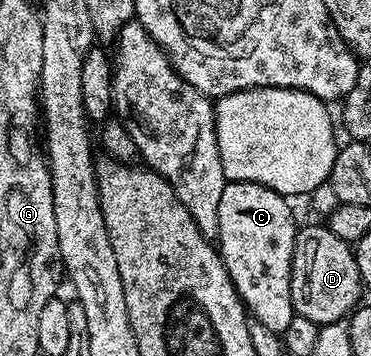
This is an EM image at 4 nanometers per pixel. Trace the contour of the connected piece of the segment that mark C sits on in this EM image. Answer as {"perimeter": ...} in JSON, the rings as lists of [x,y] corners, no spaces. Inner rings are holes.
{"perimeter":[[[226,181],[223,196],[219,200],[219,232],[215,239],[223,264],[249,316],[280,335],[284,335],[285,329],[295,322],[291,304],[291,264],[299,226],[298,223],[293,223],[293,210],[289,207],[289,202],[286,195],[276,194],[263,184]]]}

